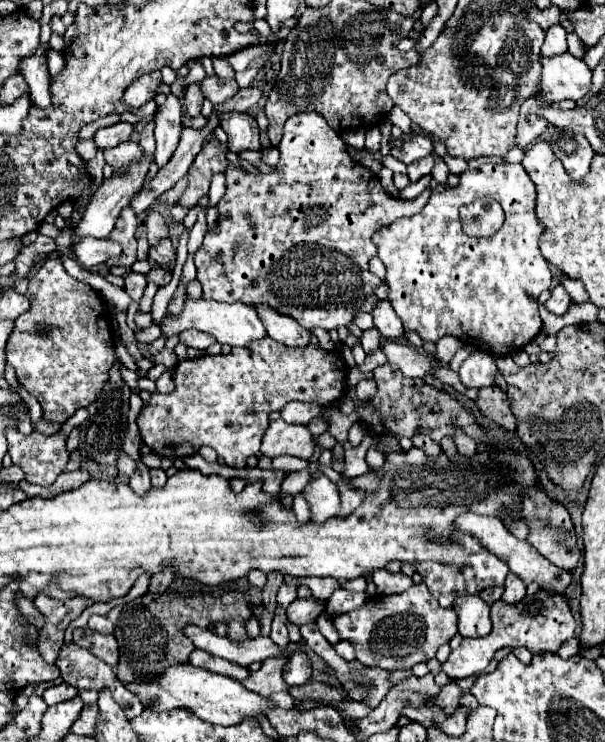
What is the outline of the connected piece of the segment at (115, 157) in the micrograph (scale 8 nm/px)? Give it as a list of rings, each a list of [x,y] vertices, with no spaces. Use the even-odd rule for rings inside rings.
[[[126,141],[110,151],[104,151],[104,159],[113,171],[126,169],[130,165],[130,161],[134,161],[138,157],[140,157],[140,145],[134,141]]]

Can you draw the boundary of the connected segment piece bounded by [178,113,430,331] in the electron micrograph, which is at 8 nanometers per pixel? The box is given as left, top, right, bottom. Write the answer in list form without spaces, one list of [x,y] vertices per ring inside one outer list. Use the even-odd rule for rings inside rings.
[[[298,113],[286,121],[284,135],[278,145],[280,161],[270,175],[254,175],[238,163],[228,163],[226,151],[226,145],[218,139],[204,143],[190,167],[188,187],[178,201],[182,207],[194,207],[198,199],[208,193],[212,175],[226,171],[228,189],[218,203],[218,225],[204,235],[204,243],[194,257],[204,297],[220,299],[224,303],[266,303],[278,313],[296,319],[304,329],[322,327],[330,331],[352,323],[364,297],[374,295],[374,289],[382,283],[382,279],[372,275],[368,269],[368,261],[376,257],[376,247],[370,239],[372,233],[400,217],[420,213],[428,202],[430,189],[413,200],[388,197],[378,179],[372,177],[372,171],[352,161],[340,135],[334,133],[334,129],[328,127],[326,119],[318,113]]]

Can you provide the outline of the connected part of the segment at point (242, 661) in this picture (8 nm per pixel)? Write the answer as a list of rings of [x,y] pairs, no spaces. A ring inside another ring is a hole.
[[[196,625],[184,627],[184,635],[194,643],[196,649],[202,649],[210,655],[222,657],[226,661],[232,661],[232,663],[238,663],[244,667],[248,667],[254,661],[264,661],[264,659],[280,655],[280,647],[274,645],[274,641],[270,637],[234,641],[228,637],[218,637],[212,631],[200,629]]]

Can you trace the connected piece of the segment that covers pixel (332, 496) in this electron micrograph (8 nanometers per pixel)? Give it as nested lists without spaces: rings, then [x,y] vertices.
[[[318,471],[318,477],[310,481],[304,489],[304,497],[310,503],[310,513],[314,521],[326,521],[340,513],[340,495],[336,485]]]

